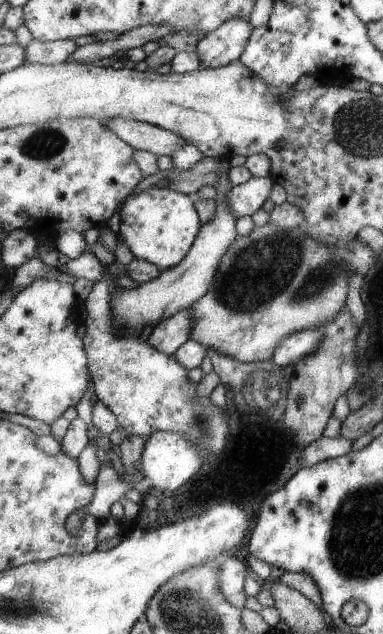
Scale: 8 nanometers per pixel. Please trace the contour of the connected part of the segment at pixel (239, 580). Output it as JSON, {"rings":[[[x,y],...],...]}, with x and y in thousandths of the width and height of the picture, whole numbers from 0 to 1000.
{"rings":[[[608,875],[585,879],[582,893],[572,902],[572,931],[593,948],[619,959],[637,961],[650,946],[640,931],[640,915],[653,904],[653,896],[624,880]]]}

